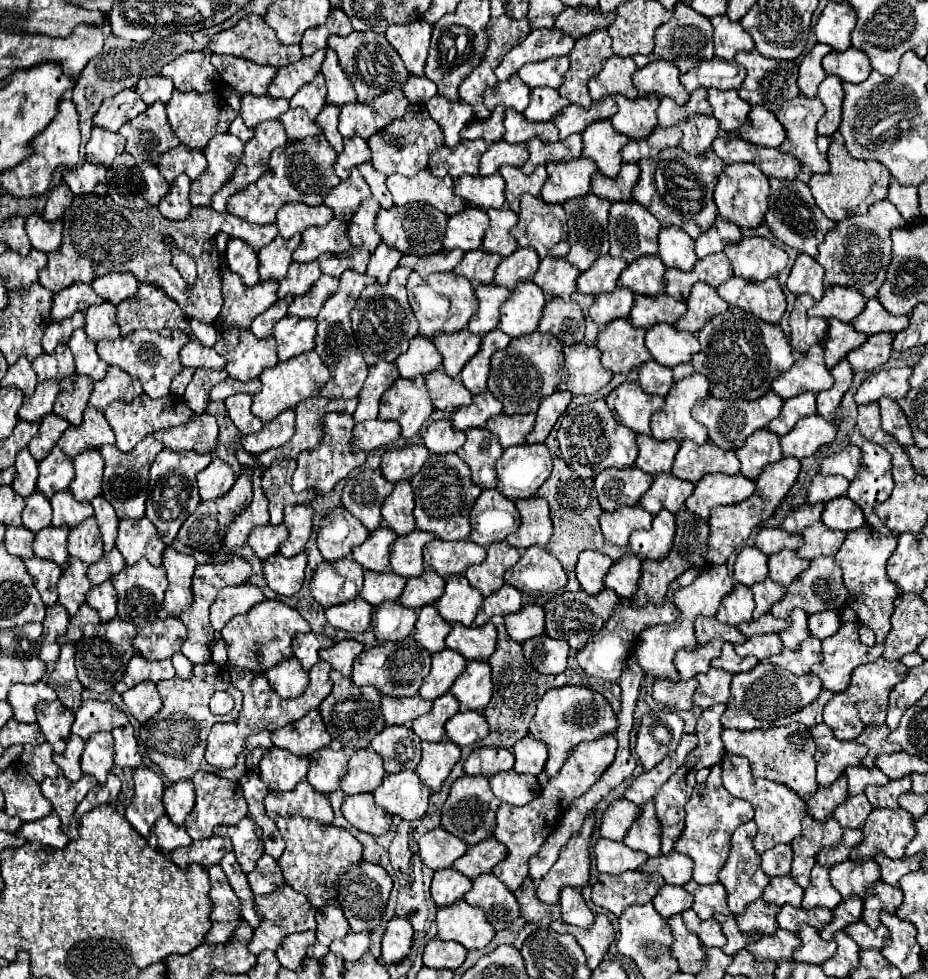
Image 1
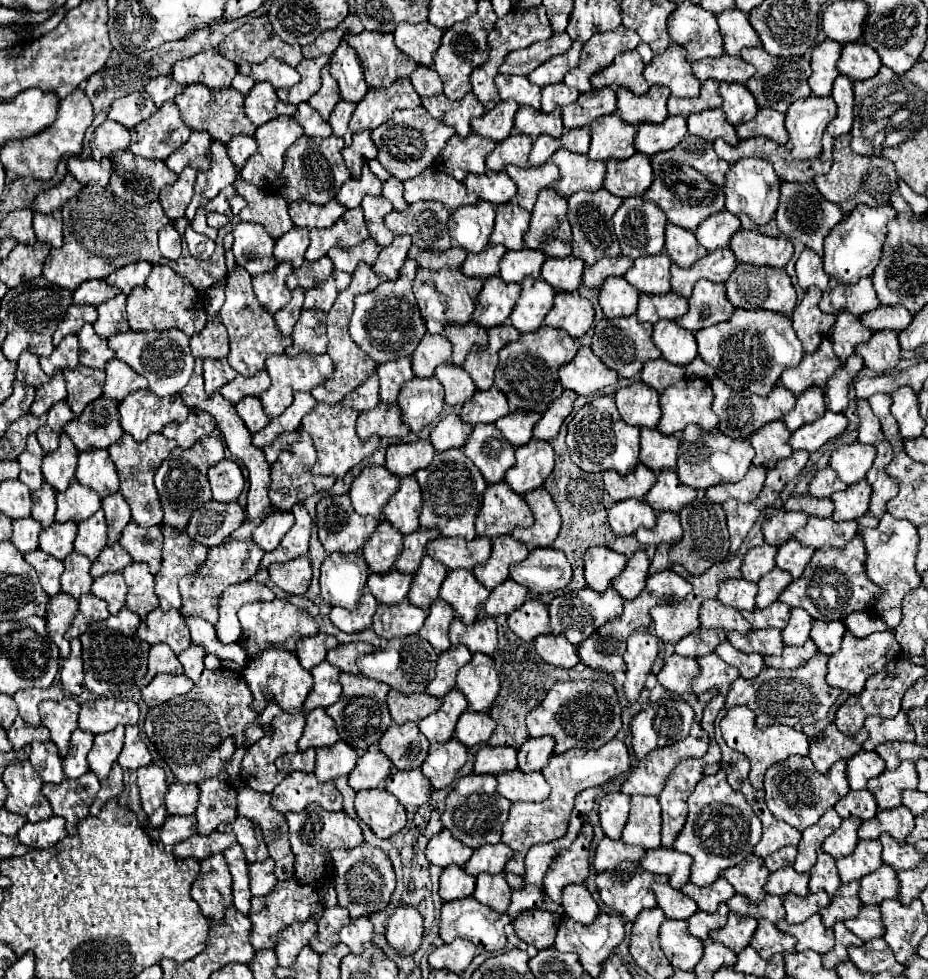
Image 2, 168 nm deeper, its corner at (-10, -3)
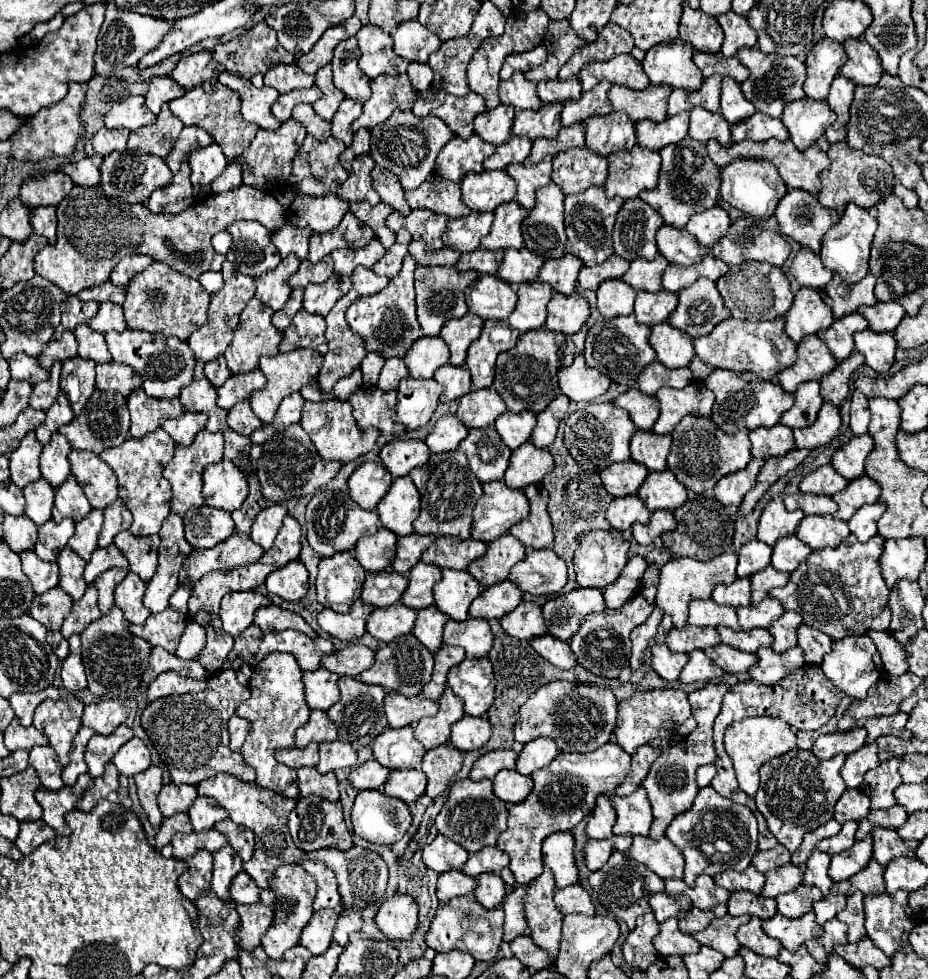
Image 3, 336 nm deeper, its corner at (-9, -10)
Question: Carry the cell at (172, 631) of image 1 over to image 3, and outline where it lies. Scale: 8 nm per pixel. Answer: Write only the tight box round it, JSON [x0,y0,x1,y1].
[131,607,185,653]

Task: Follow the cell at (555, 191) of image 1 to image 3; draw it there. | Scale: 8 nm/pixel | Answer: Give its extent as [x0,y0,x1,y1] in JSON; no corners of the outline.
[553,149,607,195]

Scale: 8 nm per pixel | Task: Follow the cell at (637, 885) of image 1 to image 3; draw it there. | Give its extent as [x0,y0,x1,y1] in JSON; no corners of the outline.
[589,853,665,931]

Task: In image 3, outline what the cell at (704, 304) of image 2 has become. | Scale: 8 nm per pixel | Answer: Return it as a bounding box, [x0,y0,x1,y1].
[669,279,729,337]

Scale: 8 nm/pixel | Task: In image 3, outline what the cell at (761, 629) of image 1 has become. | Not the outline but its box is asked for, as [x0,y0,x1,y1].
[737,597,785,631]

